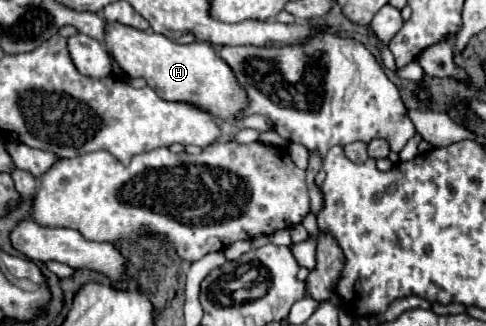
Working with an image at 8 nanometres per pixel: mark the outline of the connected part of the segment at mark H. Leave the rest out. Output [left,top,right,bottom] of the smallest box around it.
[104,22,246,120]

